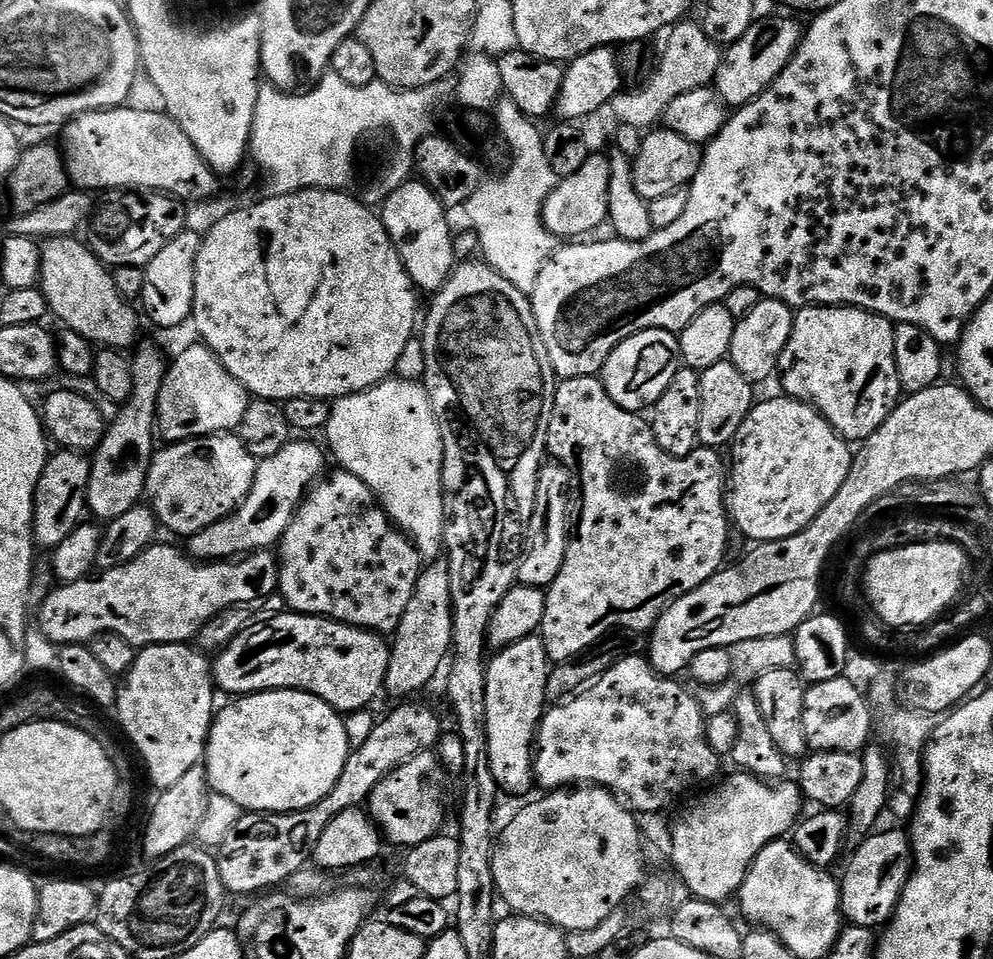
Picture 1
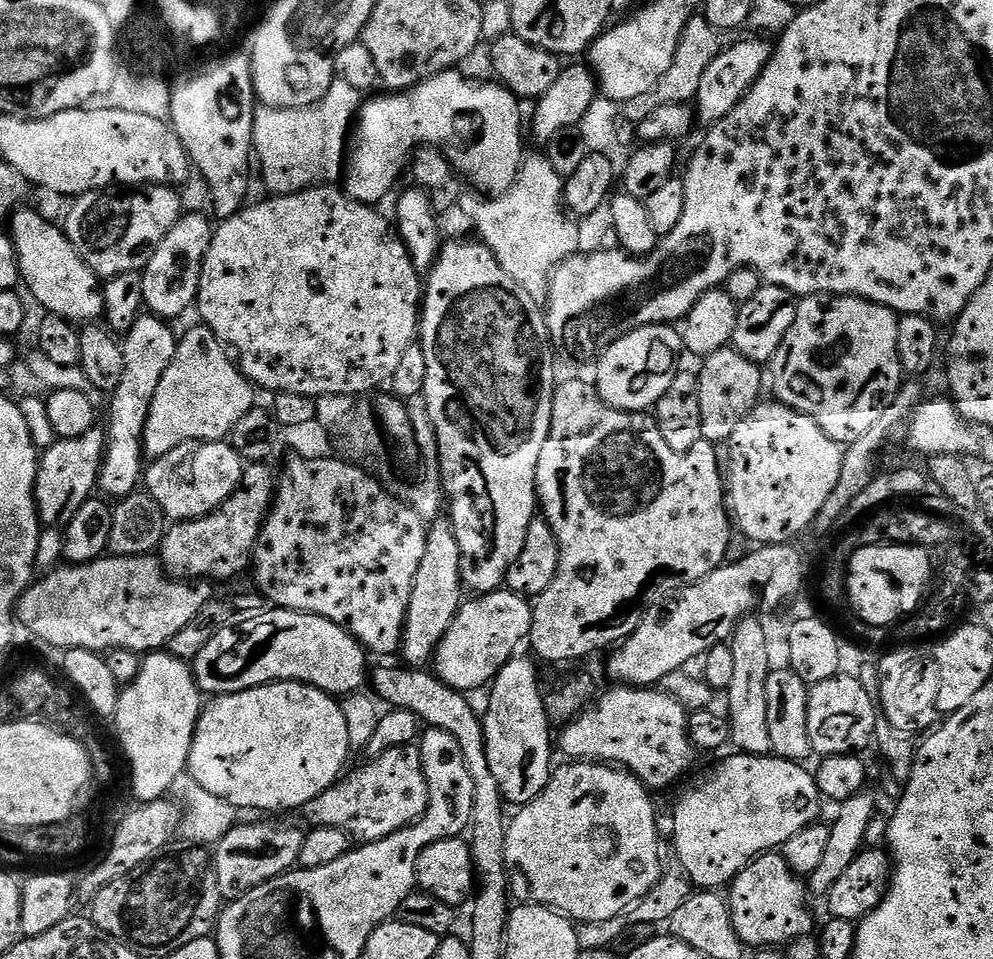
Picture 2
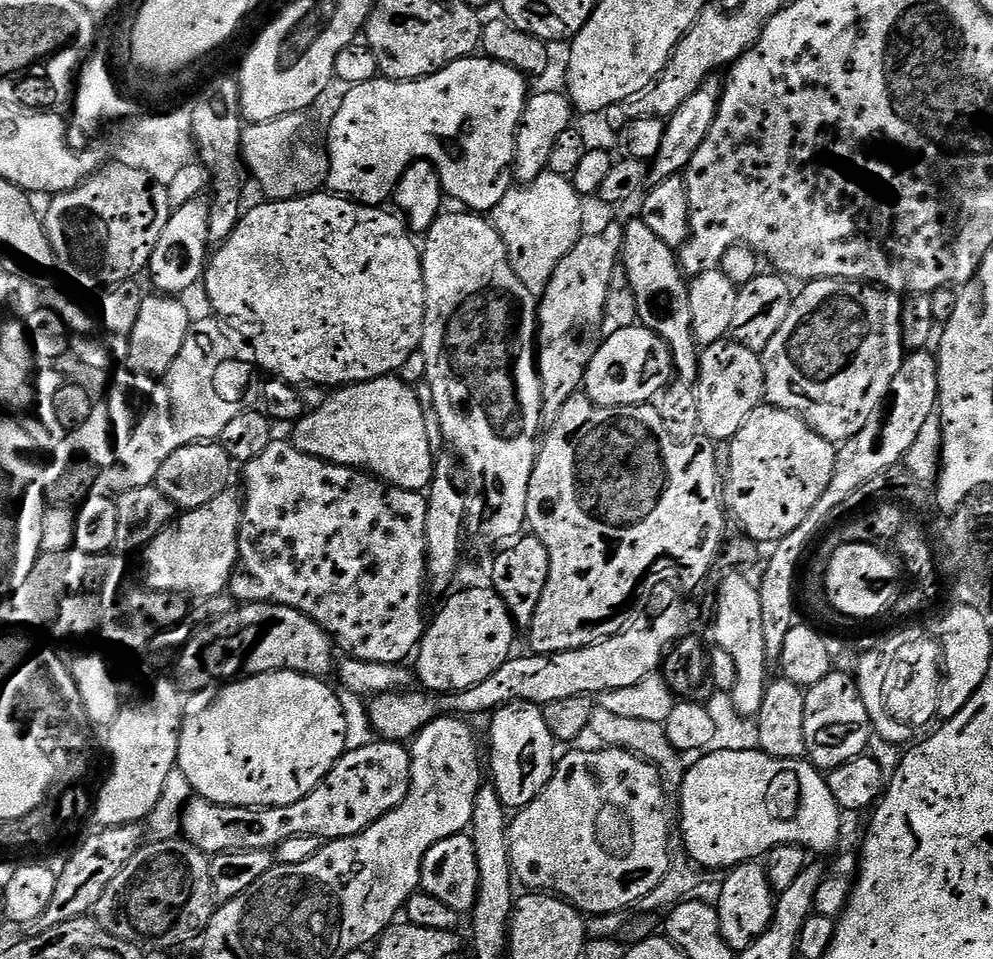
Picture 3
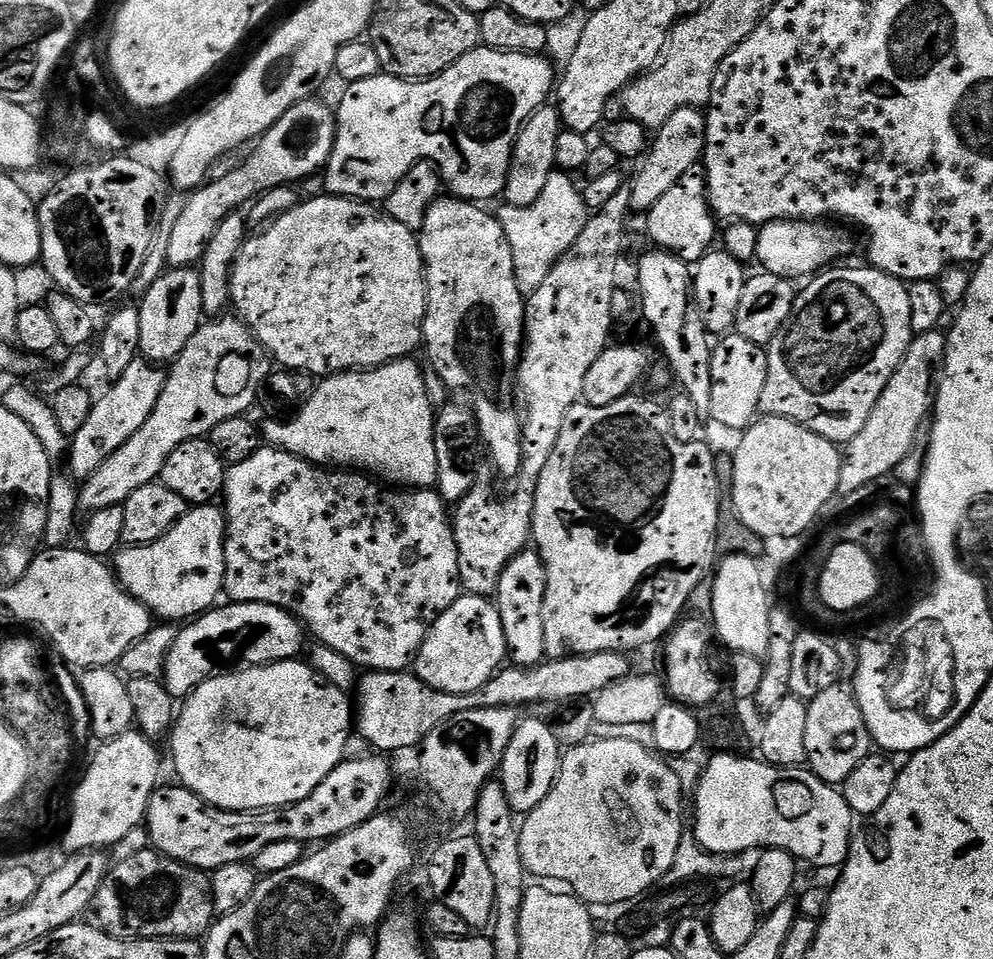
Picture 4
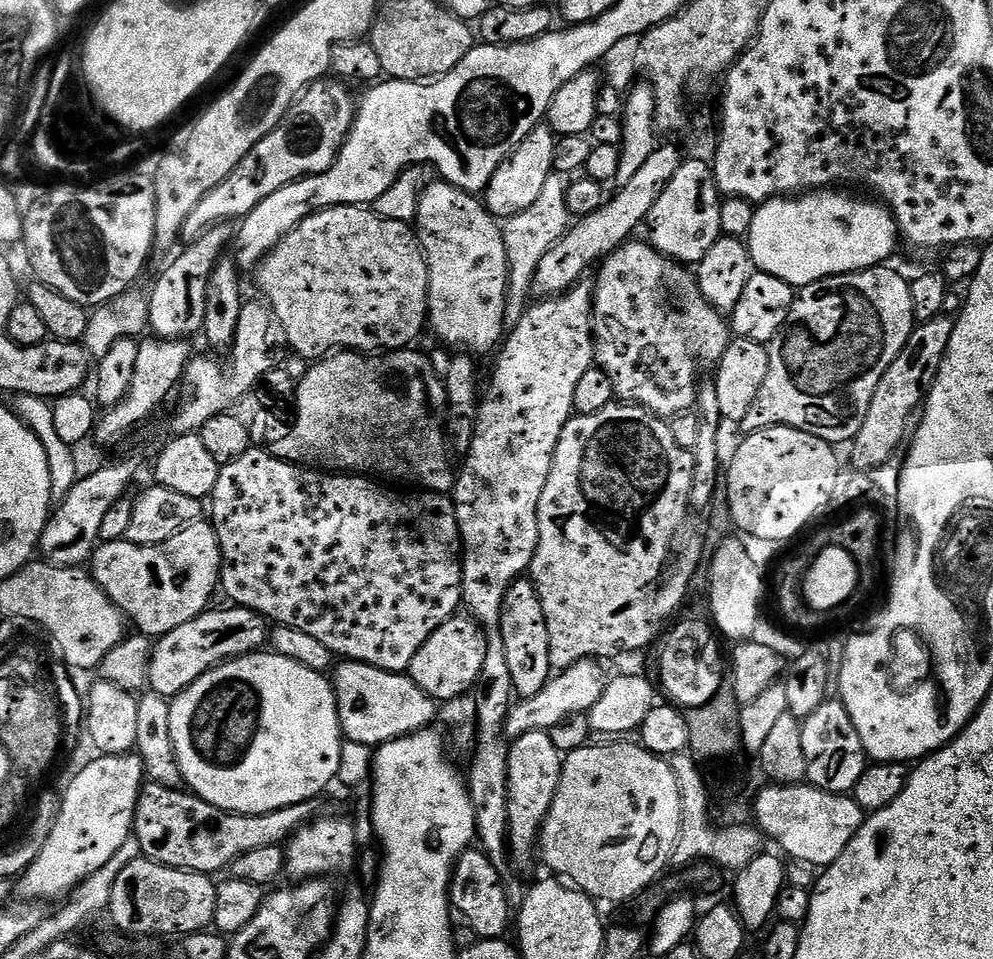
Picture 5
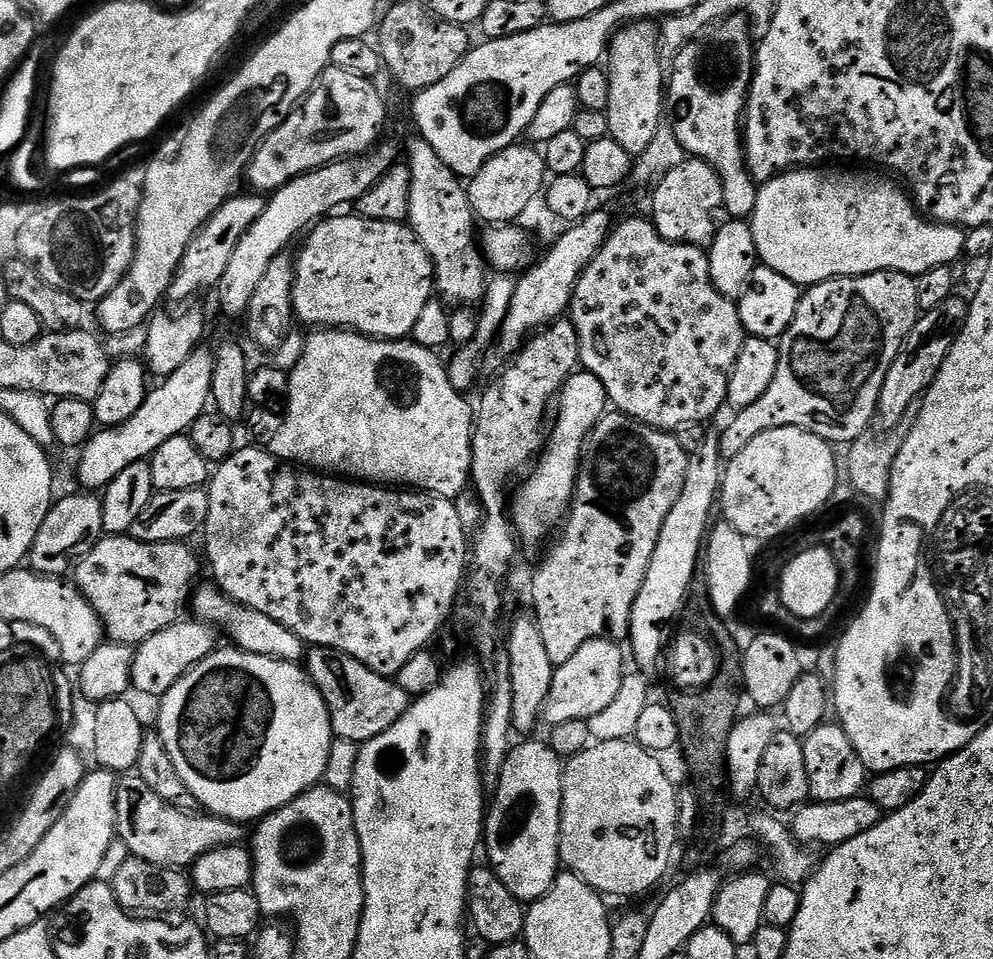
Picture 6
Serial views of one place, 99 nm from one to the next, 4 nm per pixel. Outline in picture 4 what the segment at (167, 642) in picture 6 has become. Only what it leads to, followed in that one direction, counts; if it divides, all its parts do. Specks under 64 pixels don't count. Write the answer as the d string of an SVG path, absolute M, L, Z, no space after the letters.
M228 602L225 603L225 605L225 608L220 608L221 606L213 607L211 610L195 617L195 619L193 619L191 622L185 623L183 627L177 631L176 638L174 640L174 646L170 646L170 654L166 658L166 662L164 663L164 670L162 673L162 683L164 688L173 698L187 698L195 688L202 686L202 682L206 682L214 675L223 674L229 670L236 670L241 666L277 664L283 660L295 660L301 655L299 652L304 648L304 636L306 637L306 629L304 625L296 619L296 617L291 616L286 610L282 610L273 604L234 604Z

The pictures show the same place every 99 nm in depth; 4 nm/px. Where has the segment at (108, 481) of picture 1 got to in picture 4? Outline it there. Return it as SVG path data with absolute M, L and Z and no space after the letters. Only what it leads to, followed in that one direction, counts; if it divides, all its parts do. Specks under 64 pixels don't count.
M169 267L142 296L140 309L140 356L157 366L171 365L186 350L186 342L194 338L205 319L202 306L202 282L195 267Z

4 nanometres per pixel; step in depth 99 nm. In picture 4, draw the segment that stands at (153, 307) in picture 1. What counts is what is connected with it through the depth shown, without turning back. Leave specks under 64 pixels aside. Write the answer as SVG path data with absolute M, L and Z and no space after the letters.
M320 98L303 100L290 110L286 110L286 114L282 114L282 118L278 118L278 122L274 122L271 130L255 141L256 150L245 160L244 164L237 163L226 178L218 181L208 180L187 197L185 210L182 211L178 222L175 223L174 231L171 233L170 246L167 247L168 264L173 268L191 268L199 265L214 230L218 230L218 226L227 216L233 215L237 210L240 210L240 207L243 209L245 205L255 201L257 196L261 196L271 188L292 186L295 185L295 180L304 182L315 177L316 171L319 168L321 171L327 165L329 158L332 157L332 147L335 141L336 118L333 109L327 108Z

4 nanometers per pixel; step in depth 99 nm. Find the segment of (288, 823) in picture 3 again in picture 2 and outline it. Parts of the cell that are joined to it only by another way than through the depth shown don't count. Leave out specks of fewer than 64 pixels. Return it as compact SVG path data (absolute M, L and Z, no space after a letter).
M415 743L404 744L401 748L391 748L383 752L381 756L373 756L365 761L361 768L354 769L352 773L349 771L322 794L318 794L318 798L304 805L302 815L309 820L309 825L318 828L334 826L347 832L353 841L369 844L388 838L390 834L402 828L409 828L415 820L419 820L428 805L426 774L422 770L422 754L419 747Z

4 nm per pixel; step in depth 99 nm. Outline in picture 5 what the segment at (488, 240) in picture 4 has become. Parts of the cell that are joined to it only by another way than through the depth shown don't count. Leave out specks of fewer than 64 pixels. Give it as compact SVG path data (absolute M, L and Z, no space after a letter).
M436 178L424 187L424 193L418 202L414 231L419 236L420 246L428 259L427 323L430 328L452 350L466 352L473 358L481 358L487 352L495 353L506 332L508 310L508 259L501 221L488 213L483 199L446 183L442 178Z

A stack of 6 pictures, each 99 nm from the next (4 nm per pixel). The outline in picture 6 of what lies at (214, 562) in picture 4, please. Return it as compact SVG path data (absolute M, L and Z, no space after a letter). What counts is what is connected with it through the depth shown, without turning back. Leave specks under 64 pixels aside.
M108 534L96 543L86 558L80 560L74 569L74 583L98 614L105 637L111 643L138 646L146 638L158 634L158 630L166 630L166 626L181 619L180 611L189 603L190 593L198 584L196 575L200 572L200 564L188 547L184 542L147 544L133 540L128 534Z

